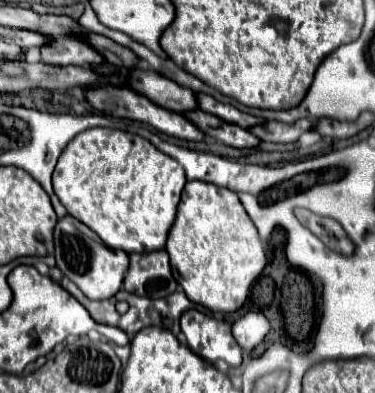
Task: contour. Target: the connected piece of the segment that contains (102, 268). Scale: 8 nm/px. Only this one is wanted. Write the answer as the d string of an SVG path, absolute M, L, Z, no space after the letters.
M71 215L59 219L55 227L55 259L63 275L69 277L89 299L113 297L121 289L125 271L129 267L129 257L125 251L109 249L95 231Z

